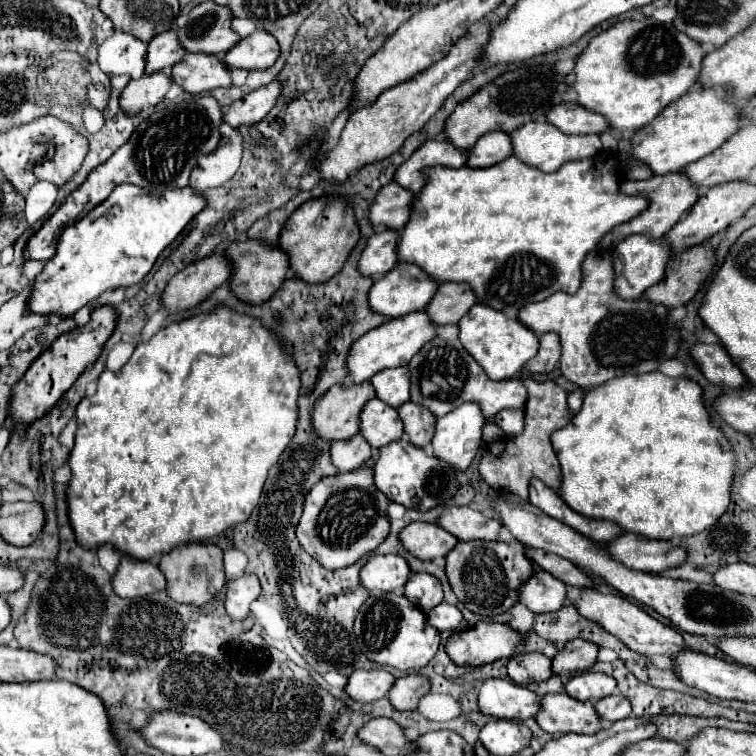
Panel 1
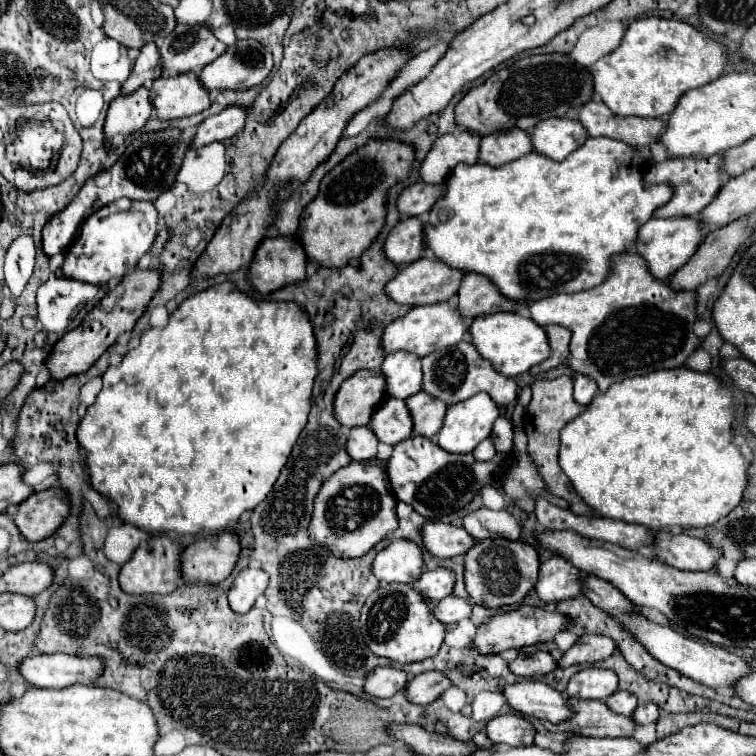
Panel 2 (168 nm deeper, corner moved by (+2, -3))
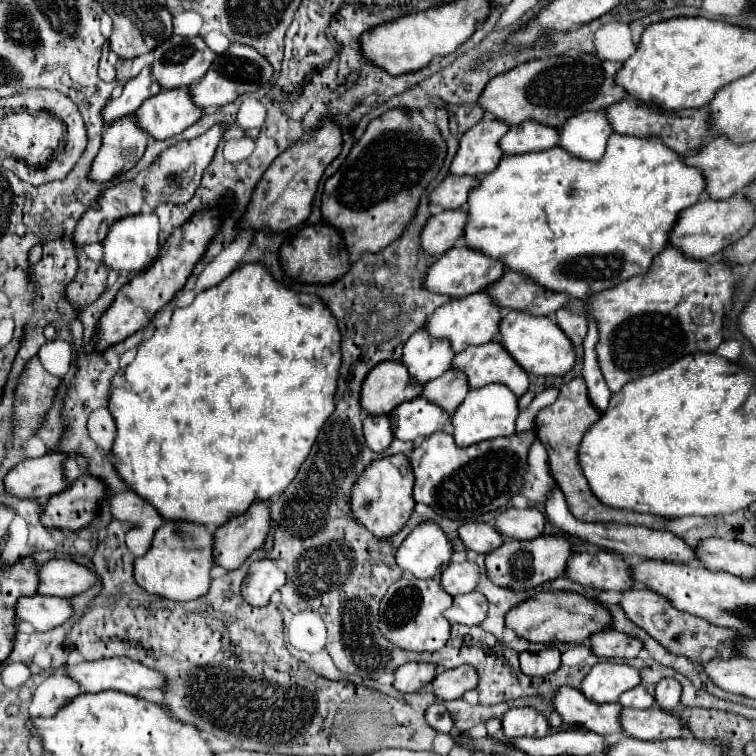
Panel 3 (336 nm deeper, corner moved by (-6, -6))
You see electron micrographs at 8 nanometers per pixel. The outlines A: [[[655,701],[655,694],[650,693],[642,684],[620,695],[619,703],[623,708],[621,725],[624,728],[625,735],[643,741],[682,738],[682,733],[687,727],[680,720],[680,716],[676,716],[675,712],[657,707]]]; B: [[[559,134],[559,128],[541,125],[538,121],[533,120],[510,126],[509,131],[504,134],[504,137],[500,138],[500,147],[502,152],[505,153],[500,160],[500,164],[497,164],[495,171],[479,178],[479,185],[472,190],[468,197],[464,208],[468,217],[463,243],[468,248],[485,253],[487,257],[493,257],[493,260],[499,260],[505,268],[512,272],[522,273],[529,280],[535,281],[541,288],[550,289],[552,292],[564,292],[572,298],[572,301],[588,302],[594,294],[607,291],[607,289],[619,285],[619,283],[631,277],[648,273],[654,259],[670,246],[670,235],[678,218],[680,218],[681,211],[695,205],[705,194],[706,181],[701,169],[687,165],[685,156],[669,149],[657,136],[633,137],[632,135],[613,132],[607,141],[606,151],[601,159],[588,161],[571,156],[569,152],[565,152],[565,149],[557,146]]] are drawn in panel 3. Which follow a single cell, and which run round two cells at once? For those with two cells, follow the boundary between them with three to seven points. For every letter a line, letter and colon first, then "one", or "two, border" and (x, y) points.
A: two, border (654, 704), (640, 709), (623, 708)
B: two, border (557, 146), (552, 146), (542, 151), (524, 152), (519, 155), (505, 154)

